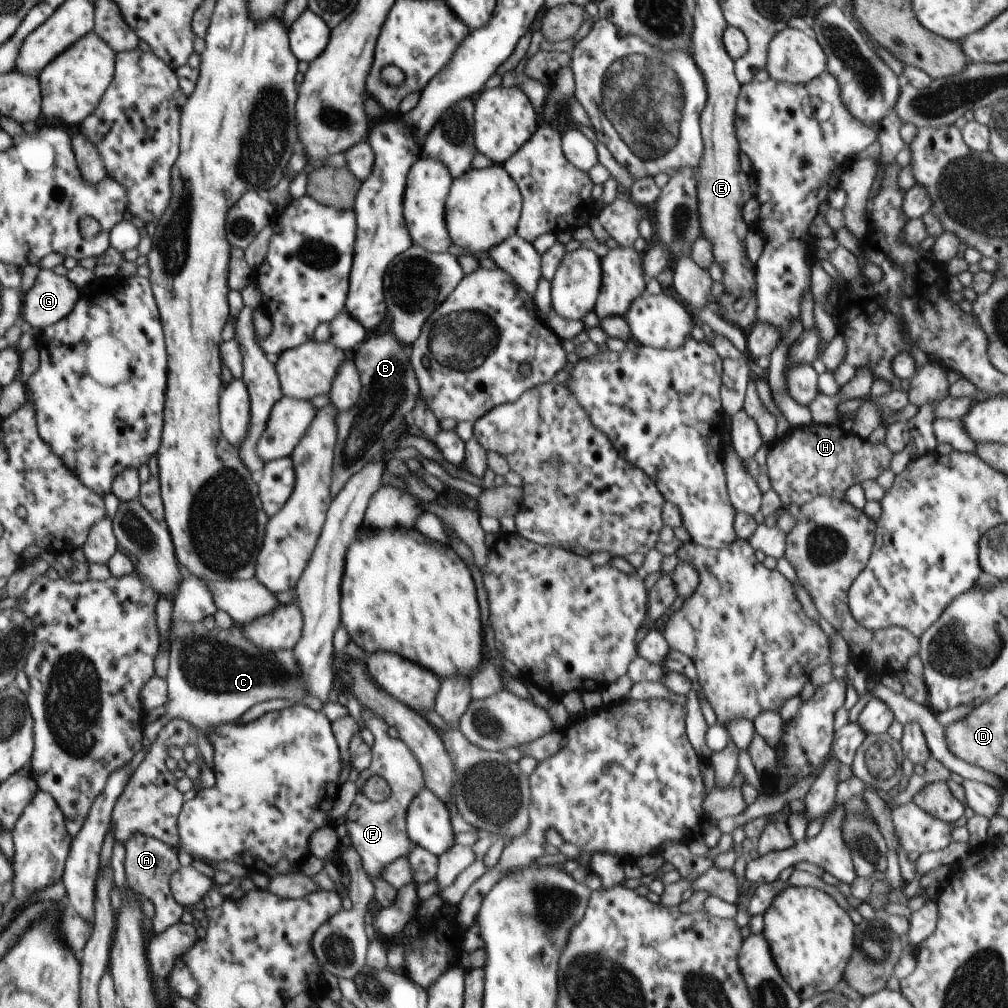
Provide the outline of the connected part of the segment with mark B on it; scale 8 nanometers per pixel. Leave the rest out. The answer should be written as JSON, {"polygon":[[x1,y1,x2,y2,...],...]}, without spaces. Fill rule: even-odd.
{"polygon":[[389,333,370,336,360,342,350,354,360,377,360,400,348,412,336,414,336,445,332,468,332,498,338,496,342,486,372,460,381,455,386,440,409,420,420,388,410,363,411,349,406,348,398,336]]}

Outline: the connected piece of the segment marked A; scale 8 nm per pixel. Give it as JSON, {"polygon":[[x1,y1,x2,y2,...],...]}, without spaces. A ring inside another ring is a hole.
{"polygon":[[134,834,130,840,123,843,126,848,126,883,139,896,144,896,154,904,154,918,152,918,153,934,162,934,170,926,180,921,185,910,172,896,170,890,170,876,178,870,179,864,177,849,172,849,152,836]]}

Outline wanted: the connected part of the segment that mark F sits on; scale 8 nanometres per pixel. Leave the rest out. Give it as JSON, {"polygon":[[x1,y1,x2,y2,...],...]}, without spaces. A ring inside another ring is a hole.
{"polygon":[[362,706,361,718,366,729,372,732,374,745,371,747,372,761,370,767,355,781,358,792,350,810,344,816,347,834,351,845,355,848,362,860,362,866,368,876,379,878,382,870,401,857,408,857,412,851,412,844,406,832,406,812,414,796,425,788,420,764,410,752,410,748,401,739,391,738,388,735,388,724,370,708],[372,776,382,777,390,786,390,797,384,802,372,802,363,793,363,787]]}

